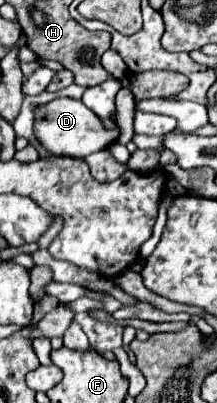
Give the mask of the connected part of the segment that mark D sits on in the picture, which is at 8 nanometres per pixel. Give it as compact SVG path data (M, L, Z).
M58 98L34 108L34 136L52 156L86 158L88 154L108 148L118 138L118 130L106 130L100 118L90 108L86 108L82 100Z

